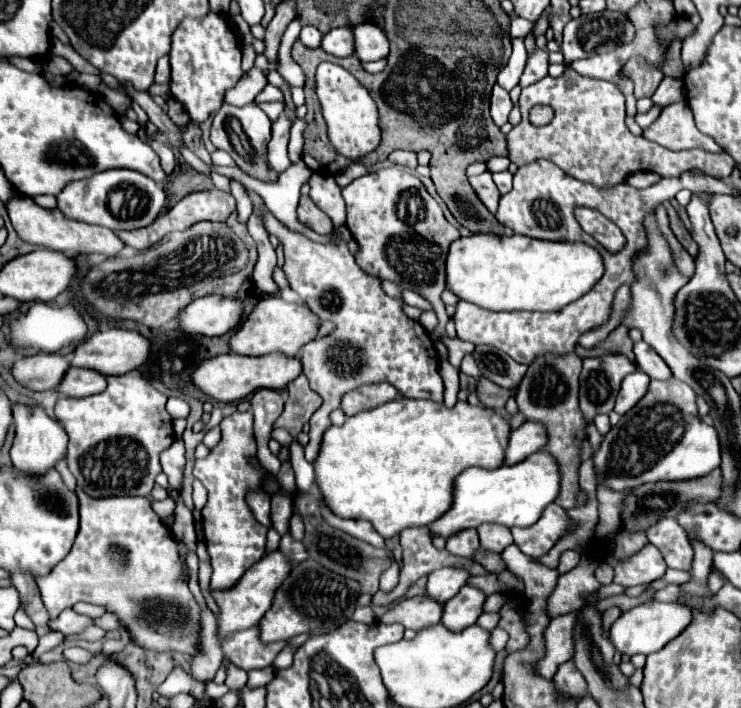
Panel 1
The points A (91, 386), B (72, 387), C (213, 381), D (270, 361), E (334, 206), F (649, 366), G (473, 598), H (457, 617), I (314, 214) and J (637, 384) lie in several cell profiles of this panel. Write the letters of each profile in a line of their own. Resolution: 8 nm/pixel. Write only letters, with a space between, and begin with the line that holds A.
A B
C D
E
F
G H
I
J

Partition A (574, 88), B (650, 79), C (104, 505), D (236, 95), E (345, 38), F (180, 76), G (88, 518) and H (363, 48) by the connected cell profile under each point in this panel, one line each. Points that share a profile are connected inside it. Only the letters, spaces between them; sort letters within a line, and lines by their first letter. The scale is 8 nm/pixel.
A
B
C G
D
E
F
H

